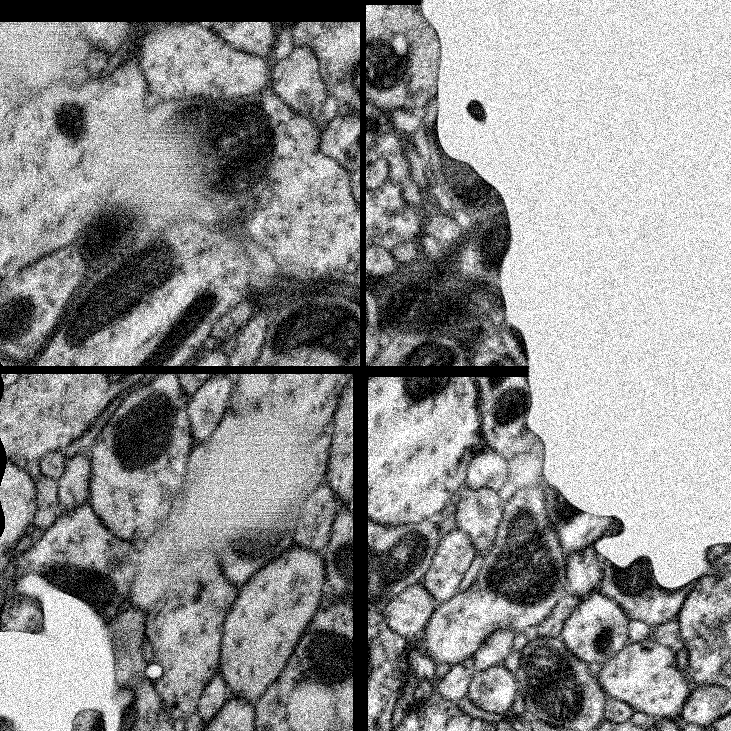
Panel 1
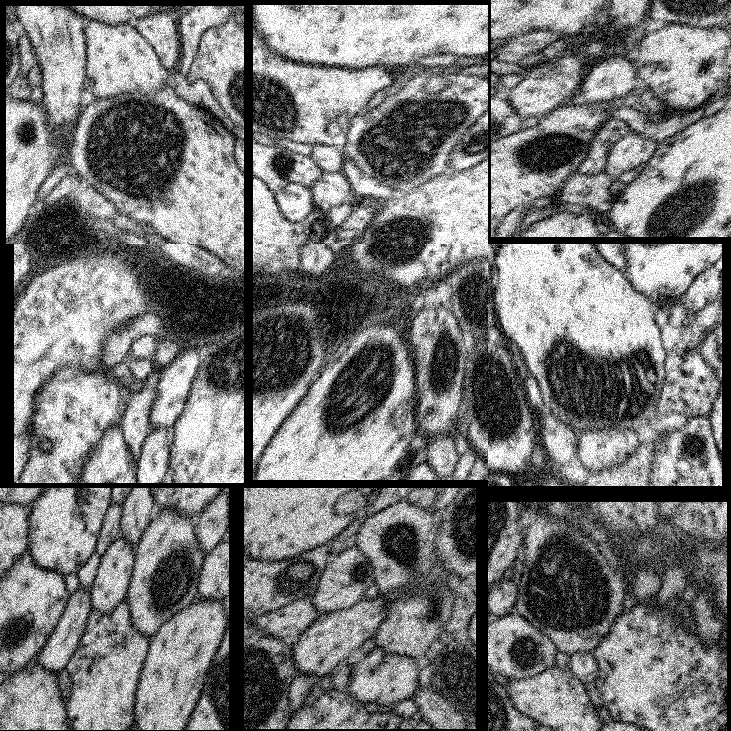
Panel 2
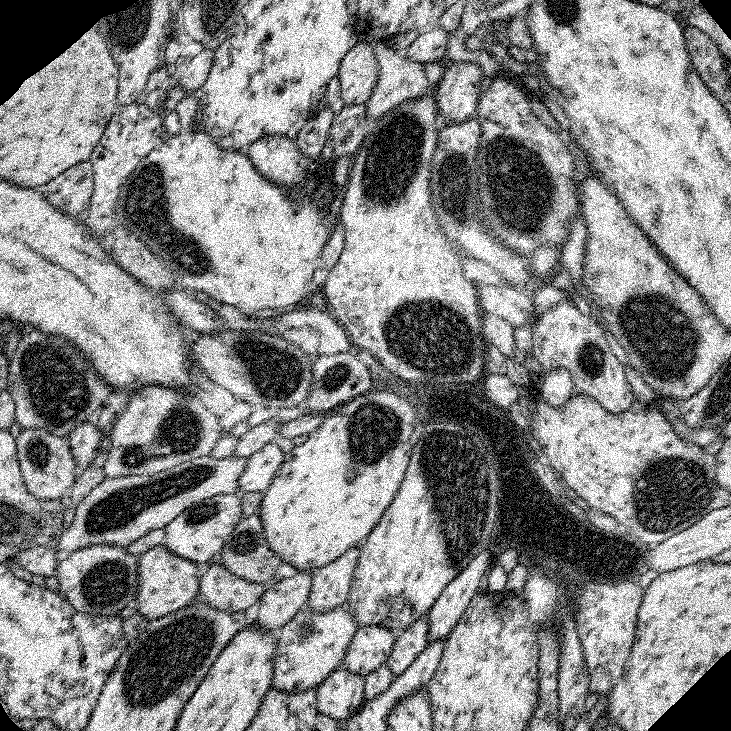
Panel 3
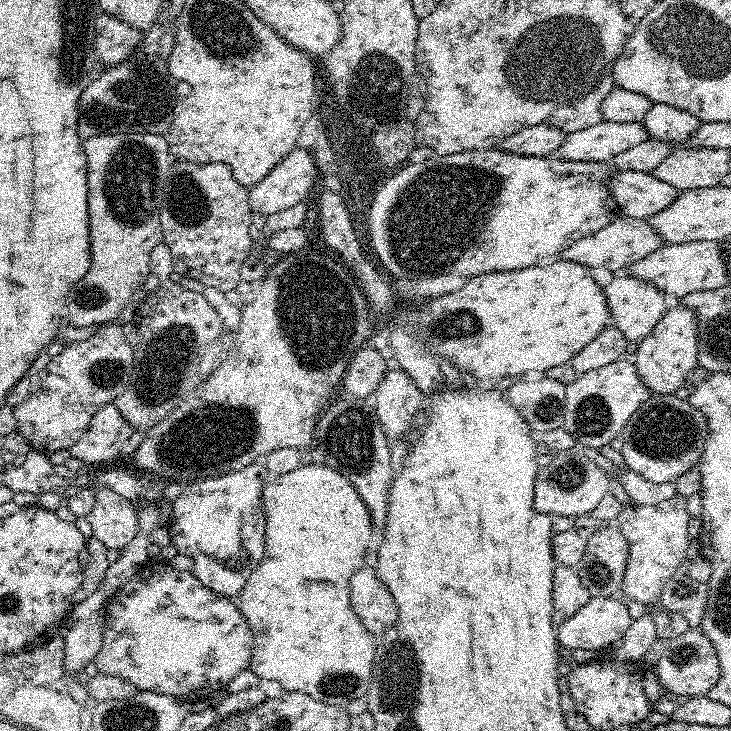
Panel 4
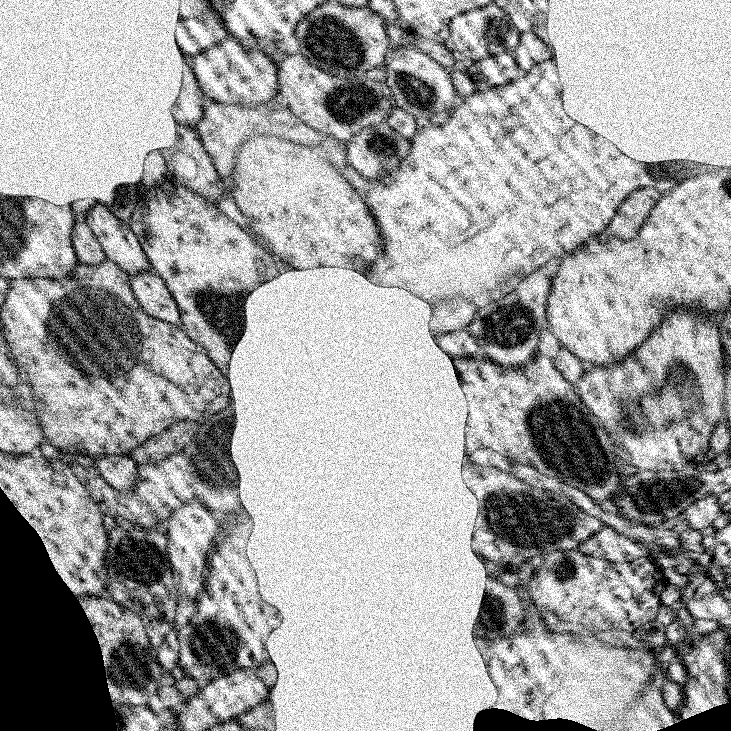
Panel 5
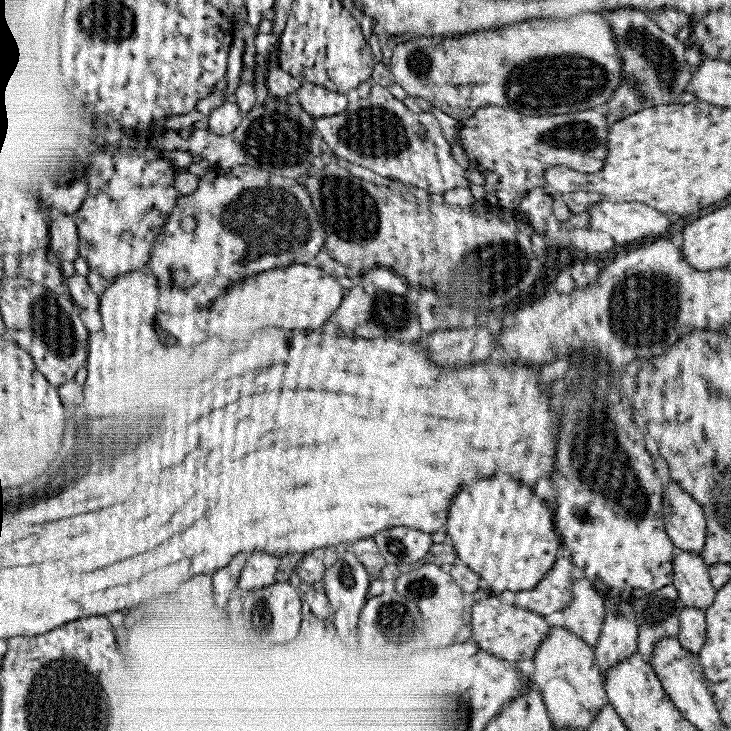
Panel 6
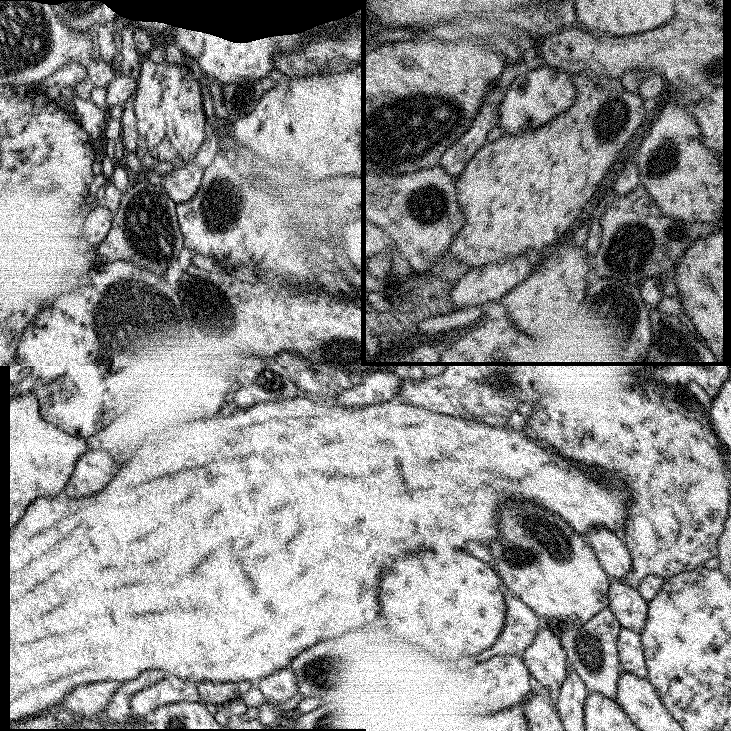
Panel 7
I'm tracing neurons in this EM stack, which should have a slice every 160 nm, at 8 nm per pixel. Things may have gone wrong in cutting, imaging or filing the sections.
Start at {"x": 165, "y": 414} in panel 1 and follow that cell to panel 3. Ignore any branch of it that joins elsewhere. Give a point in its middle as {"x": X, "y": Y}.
{"x": 410, "y": 729}

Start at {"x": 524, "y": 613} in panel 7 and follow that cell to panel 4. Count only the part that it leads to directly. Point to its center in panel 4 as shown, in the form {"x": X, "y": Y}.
{"x": 638, "y": 306}

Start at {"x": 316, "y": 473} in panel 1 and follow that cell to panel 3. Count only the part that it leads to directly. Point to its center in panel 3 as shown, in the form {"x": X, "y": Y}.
{"x": 331, "y": 586}

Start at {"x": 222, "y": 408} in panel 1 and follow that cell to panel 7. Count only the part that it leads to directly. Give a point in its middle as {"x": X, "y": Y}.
{"x": 624, "y": 602}

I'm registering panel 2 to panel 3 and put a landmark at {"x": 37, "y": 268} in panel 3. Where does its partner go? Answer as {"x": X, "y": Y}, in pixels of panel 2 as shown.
{"x": 652, "y": 559}

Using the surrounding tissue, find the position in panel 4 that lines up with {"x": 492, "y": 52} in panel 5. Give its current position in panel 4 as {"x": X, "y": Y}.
{"x": 586, "y": 559}

